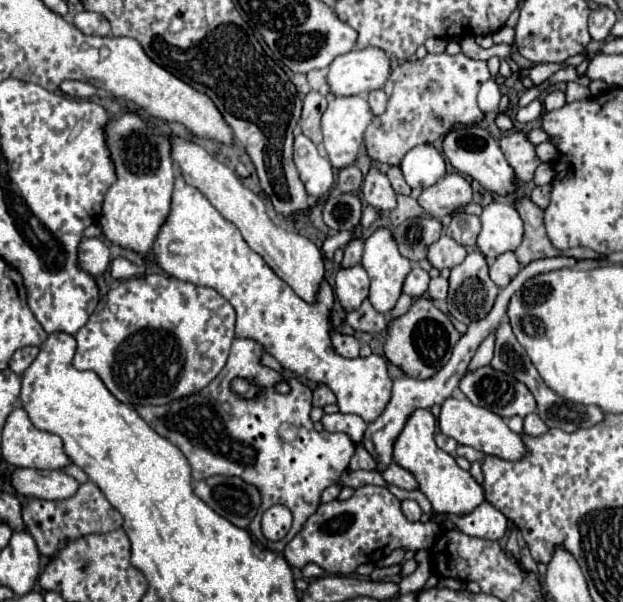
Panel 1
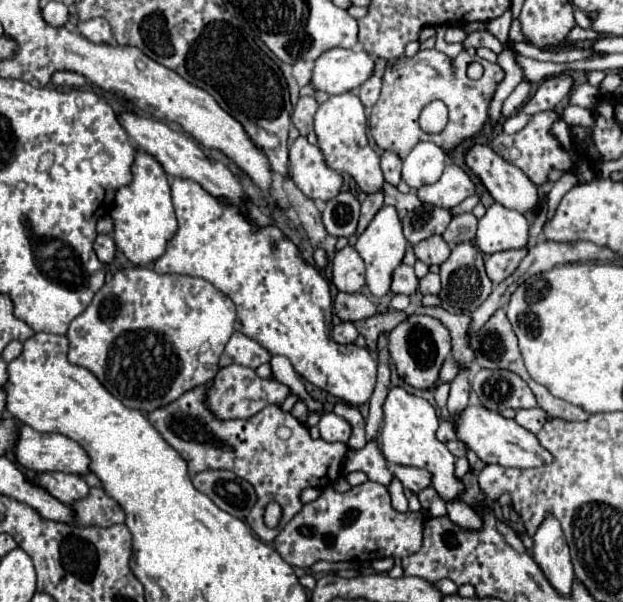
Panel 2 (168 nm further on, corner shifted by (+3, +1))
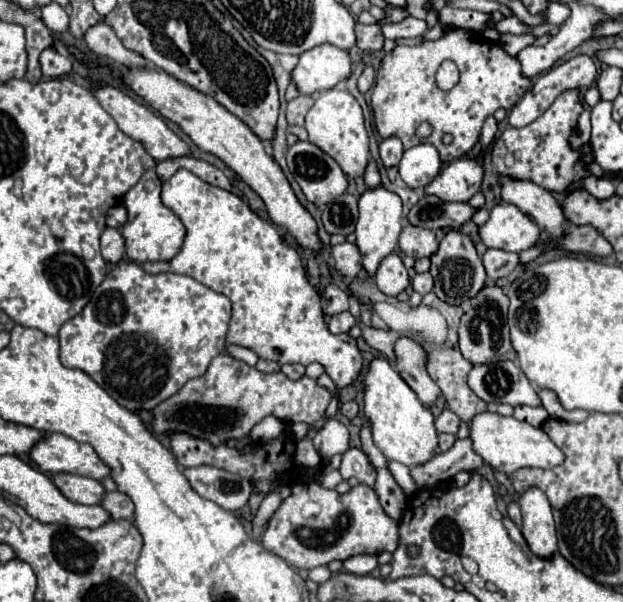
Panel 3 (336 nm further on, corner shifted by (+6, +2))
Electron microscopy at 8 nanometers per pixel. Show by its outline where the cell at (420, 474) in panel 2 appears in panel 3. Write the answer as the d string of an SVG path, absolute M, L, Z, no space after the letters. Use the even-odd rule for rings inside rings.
M464 439L464 441L456 441L452 449L434 455L428 463L412 467L412 479L416 481L418 491L430 489L440 481L452 479L462 469L476 471L478 467L482 467L482 463L484 463L482 457L476 455L472 449L472 441Z

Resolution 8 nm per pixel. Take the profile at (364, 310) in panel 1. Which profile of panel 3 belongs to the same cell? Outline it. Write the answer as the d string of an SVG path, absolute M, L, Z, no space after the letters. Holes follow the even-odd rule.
M328 285L324 291L324 297L326 297L326 303L324 303L326 315L336 315L350 309L350 297L336 285Z

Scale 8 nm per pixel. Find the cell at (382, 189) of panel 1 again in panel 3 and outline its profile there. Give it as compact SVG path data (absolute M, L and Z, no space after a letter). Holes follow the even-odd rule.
M338 89L324 91L306 115L306 131L308 131L308 139L314 145L318 145L324 153L334 157L336 163L342 167L342 171L348 177L362 177L364 175L366 165L370 161L368 133L364 127L362 107L348 91L338 91Z

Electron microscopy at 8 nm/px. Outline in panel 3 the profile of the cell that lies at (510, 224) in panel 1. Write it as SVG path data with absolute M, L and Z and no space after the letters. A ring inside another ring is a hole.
M498 203L490 211L490 219L478 229L478 235L486 247L520 253L538 243L540 227L518 207Z

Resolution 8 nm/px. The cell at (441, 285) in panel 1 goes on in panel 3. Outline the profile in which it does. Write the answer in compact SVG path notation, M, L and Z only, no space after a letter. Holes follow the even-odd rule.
M420 273L420 275L416 275L414 279L412 279L412 287L414 287L414 291L418 291L420 295L426 295L426 293L430 293L432 291L432 277L430 277L430 273Z

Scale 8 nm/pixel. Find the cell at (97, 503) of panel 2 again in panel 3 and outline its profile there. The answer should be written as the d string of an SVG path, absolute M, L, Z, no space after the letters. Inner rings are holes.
M112 491L112 493L104 493L100 505L110 513L112 519L134 519L134 505L130 501L128 495L120 493L120 491Z

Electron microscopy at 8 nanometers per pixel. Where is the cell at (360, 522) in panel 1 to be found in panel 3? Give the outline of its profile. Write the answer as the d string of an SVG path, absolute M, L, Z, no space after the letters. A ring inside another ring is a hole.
M292 483L290 487L292 495L282 501L262 533L264 549L276 553L288 565L310 571L318 565L328 565L334 559L346 561L360 553L380 555L384 551L396 551L396 545L400 543L398 521L384 513L374 487L360 483L344 495L322 487L320 483ZM308 501L318 503L320 513L306 519L302 515L302 505Z

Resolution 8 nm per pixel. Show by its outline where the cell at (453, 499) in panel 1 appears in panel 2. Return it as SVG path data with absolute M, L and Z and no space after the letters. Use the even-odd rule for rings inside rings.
M391 386L389 394L383 402L383 428L381 428L381 438L379 438L379 448L385 456L387 462L391 464L401 464L401 466L417 466L417 468L427 468L433 474L433 488L439 492L439 496L443 500L453 500L463 492L463 482L455 478L453 470L455 470L455 456L447 450L447 446L443 442L437 440L435 432L437 432L439 420L437 420L437 412L435 408L425 400L419 398L415 394L409 394L405 388L401 386Z

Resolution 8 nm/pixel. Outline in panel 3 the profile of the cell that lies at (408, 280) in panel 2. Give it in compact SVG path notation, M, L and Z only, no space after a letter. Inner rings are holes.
M396 253L388 255L380 263L380 267L376 271L376 285L384 295L394 295L394 297L410 285L408 271Z

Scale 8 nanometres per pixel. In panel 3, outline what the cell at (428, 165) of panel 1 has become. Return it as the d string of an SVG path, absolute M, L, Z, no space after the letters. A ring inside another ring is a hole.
M420 143L408 151L404 151L404 157L398 165L402 181L412 189L422 189L428 185L442 169L440 155L434 145Z

